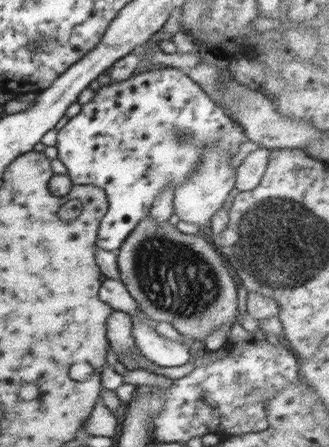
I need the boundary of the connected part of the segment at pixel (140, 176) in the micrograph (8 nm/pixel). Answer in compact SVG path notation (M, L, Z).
M166 67L144 72L94 93L94 97L81 106L80 112L58 129L55 147L72 184L98 186L108 195L108 210L99 224L96 244L97 248L118 253L124 240L148 215L156 195L160 195L166 187L176 190L182 181L192 175L202 161L206 145L216 145L234 156L240 144L248 139L248 134L224 112L222 105L218 105L180 69Z

